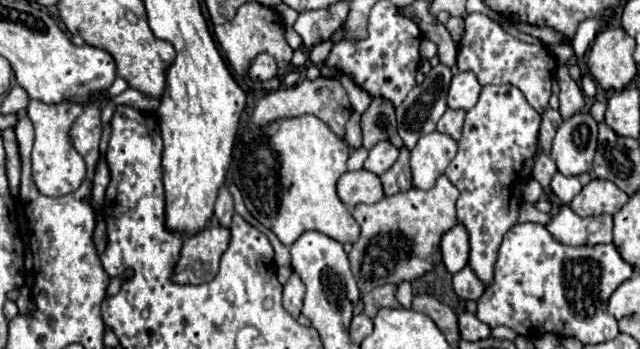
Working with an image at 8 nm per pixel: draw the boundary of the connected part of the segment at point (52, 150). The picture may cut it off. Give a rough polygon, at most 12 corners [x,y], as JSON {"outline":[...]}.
{"outline":[[30,100],[36,130],[32,178],[44,196],[64,196],[68,130],[84,106]]}

